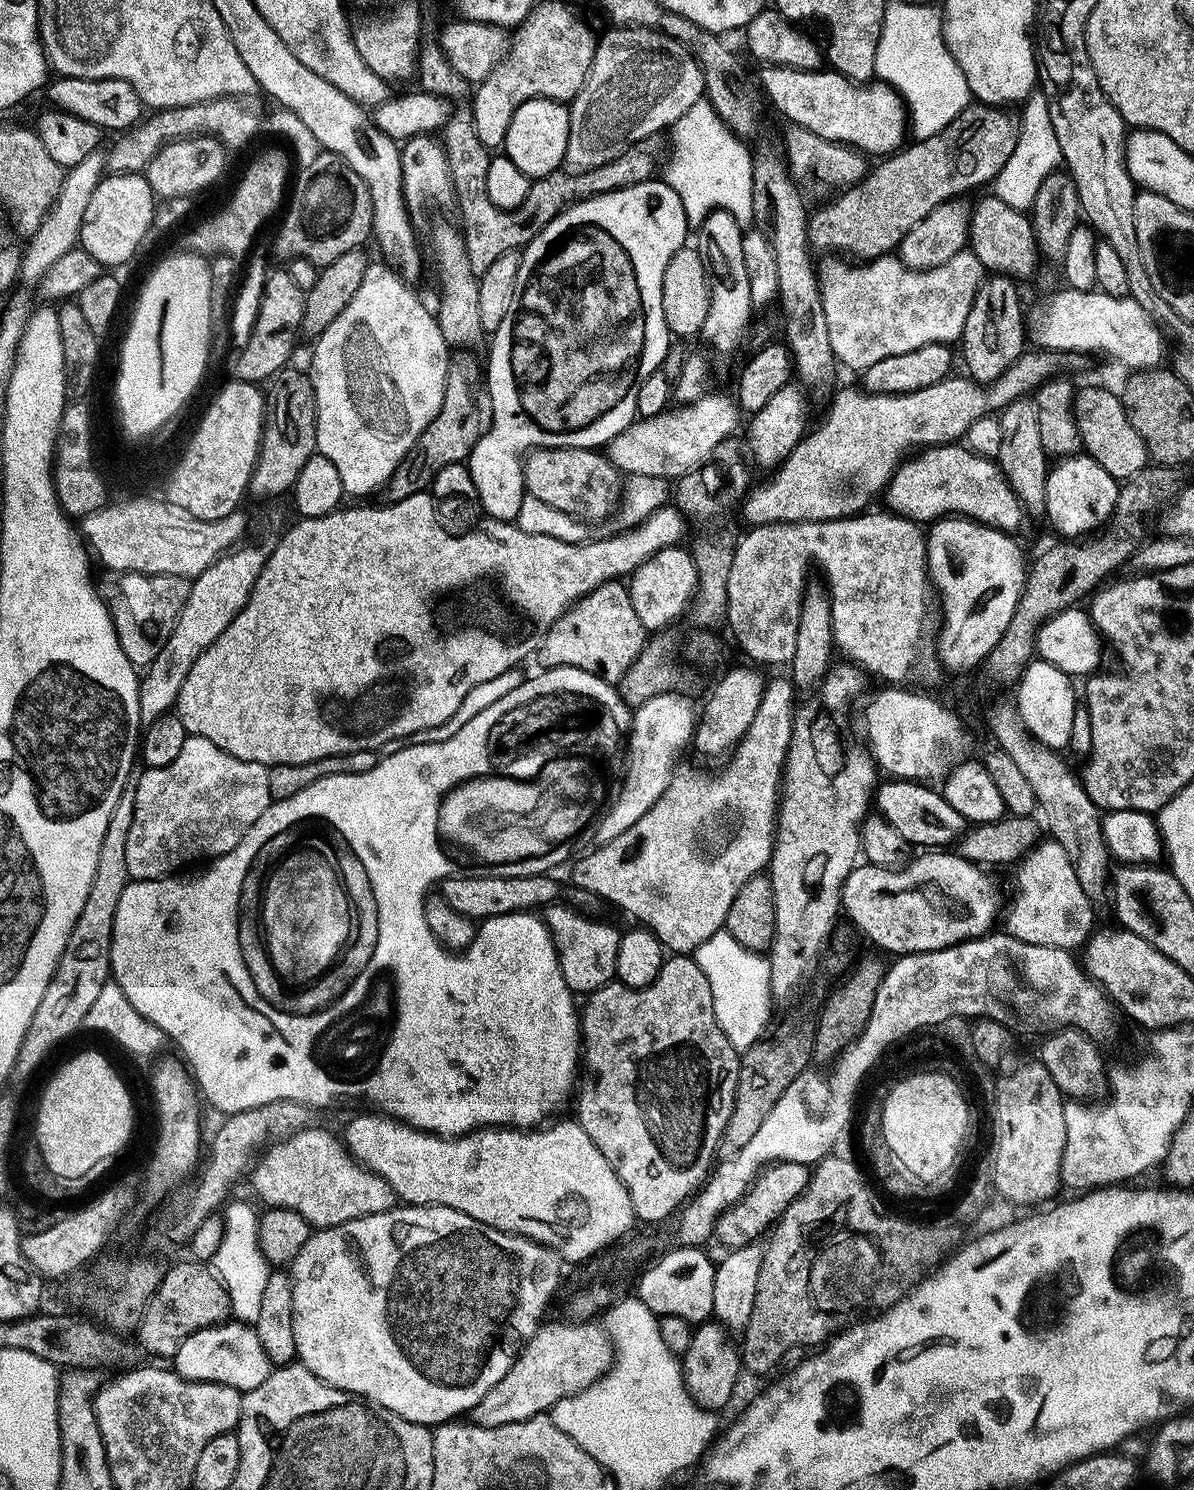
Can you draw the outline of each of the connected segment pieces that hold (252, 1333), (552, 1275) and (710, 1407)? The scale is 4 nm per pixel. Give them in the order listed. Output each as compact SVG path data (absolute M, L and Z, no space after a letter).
M239 1322L207 1328L186 1338L174 1357L174 1371L190 1384L225 1384L239 1392L253 1392L270 1378L274 1365L258 1338L255 1327Z
M397 1206L391 1212L386 1214L378 1214L370 1218L362 1218L354 1222L346 1222L337 1228L321 1228L313 1231L311 1238L306 1242L306 1246L302 1247L302 1252L290 1267L292 1273L292 1288L290 1295L294 1298L294 1310L296 1317L294 1318L294 1330L296 1331L296 1341L298 1342L298 1350L296 1351L299 1363L305 1368L309 1368L315 1376L322 1378L330 1386L334 1386L343 1392L350 1392L354 1396L361 1397L373 1404L377 1408L385 1408L394 1414L398 1414L402 1418L406 1418L415 1424L425 1426L439 1426L455 1421L463 1414L471 1413L472 1409L478 1407L482 1402L482 1398L486 1398L486 1394L490 1394L490 1390L494 1390L494 1386L498 1386L498 1382L502 1382L502 1378L506 1378L506 1374L510 1374L512 1363L520 1357L525 1346L536 1337L536 1331L545 1323L544 1315L548 1312L548 1307L552 1304L552 1299L556 1296L556 1291L560 1288L560 1267L562 1261L555 1252L551 1252L548 1248L543 1248L541 1244L536 1244L532 1240L527 1240L521 1236L508 1236L505 1232L494 1230L490 1226L486 1226L482 1222L474 1222L474 1218L466 1218L466 1214L458 1214L458 1210L450 1210L449 1208L413 1208L411 1206Z
M718 1322L701 1325L694 1333L690 1350L682 1356L684 1381L688 1392L700 1408L713 1414L724 1409L732 1400L740 1374L744 1372L743 1357L730 1332Z

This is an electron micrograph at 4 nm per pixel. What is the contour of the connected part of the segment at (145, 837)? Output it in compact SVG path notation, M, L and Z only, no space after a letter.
M191 736L173 765L143 771L134 796L135 810L124 848L129 877L133 881L165 880L182 868L206 860L215 861L236 849L274 802L268 769L264 764L242 762L220 750L214 742Z

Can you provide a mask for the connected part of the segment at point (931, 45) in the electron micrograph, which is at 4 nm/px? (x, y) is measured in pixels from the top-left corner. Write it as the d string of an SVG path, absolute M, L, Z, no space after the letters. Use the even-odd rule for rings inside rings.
M889 3L886 22L882 26L882 42L878 46L876 74L883 83L903 98L910 117L910 132L917 141L929 140L934 138L934 134L942 134L942 130L946 130L946 126L950 126L954 118L962 115L974 100L970 86L966 82L966 74L962 74L958 62L948 49L944 37L944 17L939 7Z

